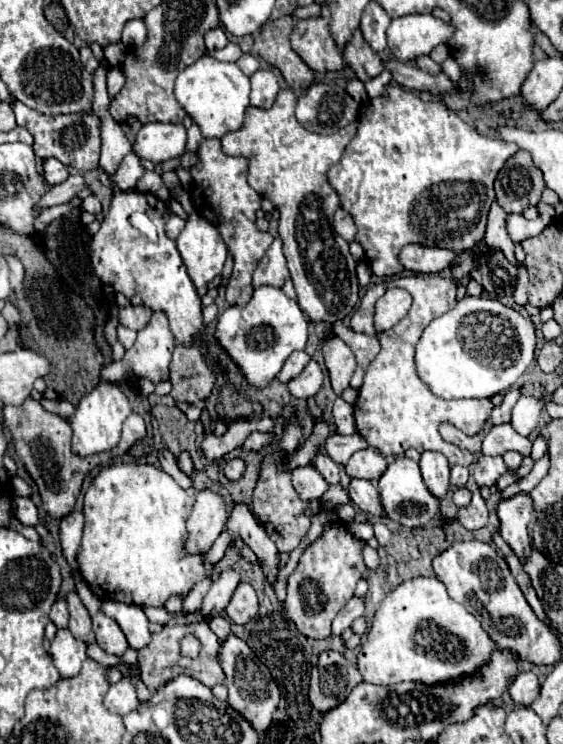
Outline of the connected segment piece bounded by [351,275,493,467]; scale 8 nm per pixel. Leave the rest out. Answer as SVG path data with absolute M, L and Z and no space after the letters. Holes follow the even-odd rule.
M407 275L397 277L393 281L375 283L369 285L357 311L351 317L351 329L365 335L375 335L381 343L381 355L377 355L371 365L367 367L363 387L359 389L359 399L355 405L355 425L359 435L377 451L383 455L403 455L409 447L423 451L439 451L447 457L449 465L463 465L469 467L473 461L473 455L469 451L461 451L457 445L447 443L439 435L441 423L451 423L457 429L461 429L465 435L475 435L485 425L487 417L491 415L491 401L489 399L453 399L445 401L441 397L435 397L423 381L419 381L415 373L415 345L423 333L423 329L439 315L451 311L455 307L455 289L457 285L445 277L445 275ZM389 287L403 287L413 297L413 305L405 319L401 319L395 327L377 333L373 325L373 313L375 313L375 301L389 289Z

